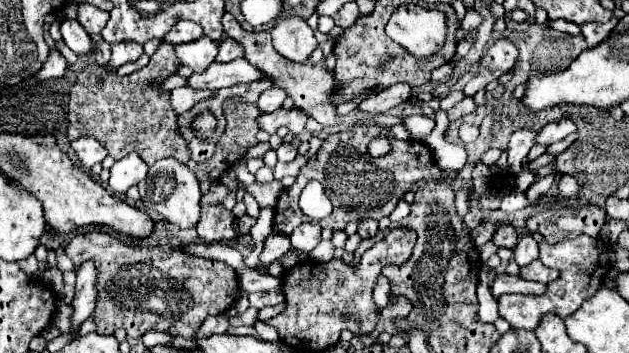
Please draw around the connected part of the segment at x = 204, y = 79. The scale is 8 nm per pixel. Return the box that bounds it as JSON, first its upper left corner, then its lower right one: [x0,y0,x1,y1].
[187,58,265,90]

